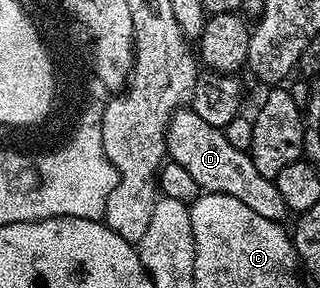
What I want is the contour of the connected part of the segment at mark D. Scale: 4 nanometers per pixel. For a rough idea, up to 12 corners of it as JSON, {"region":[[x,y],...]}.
{"region":[[190,108],[167,125],[170,161],[200,191],[282,223],[289,211],[244,147]]}

